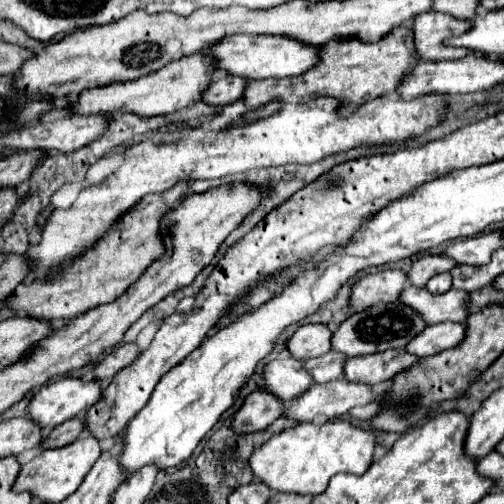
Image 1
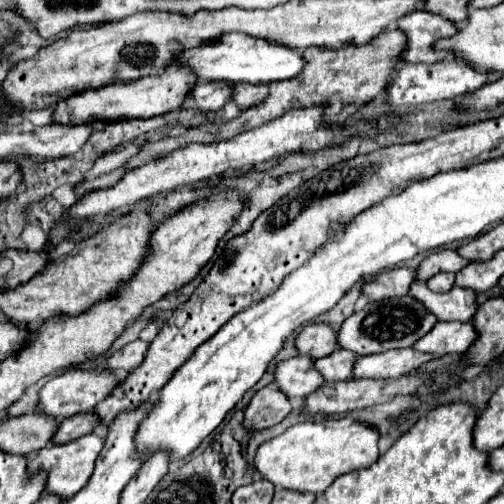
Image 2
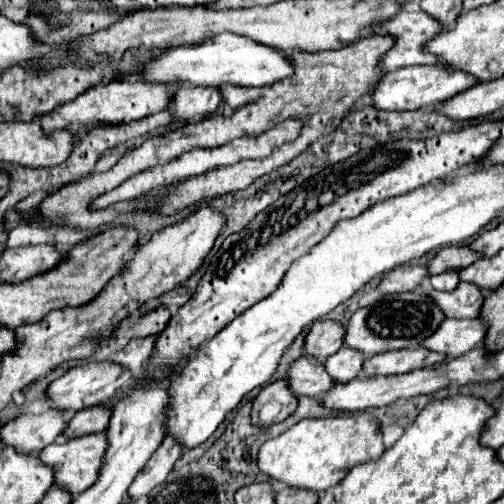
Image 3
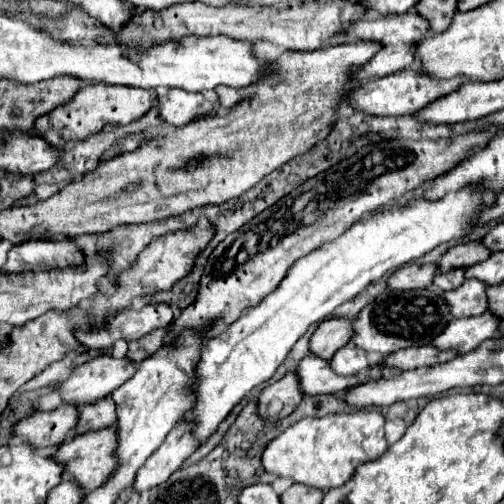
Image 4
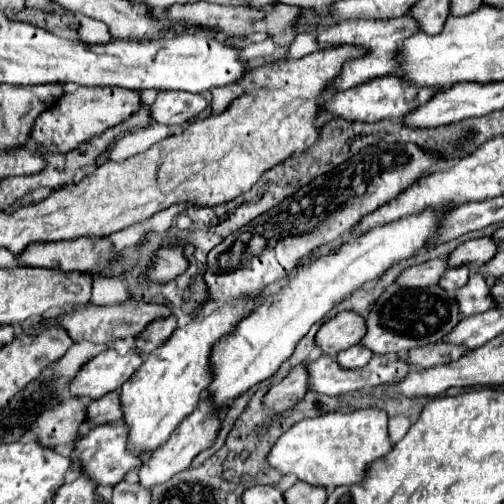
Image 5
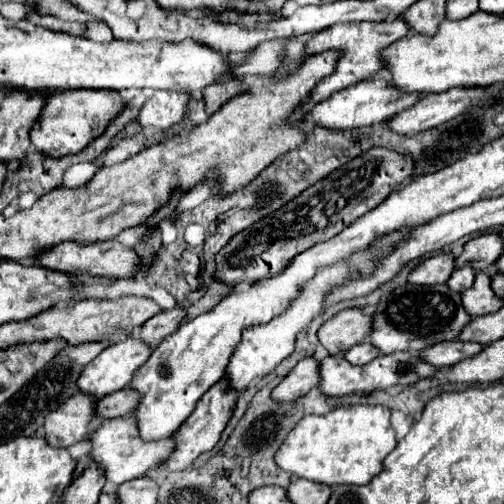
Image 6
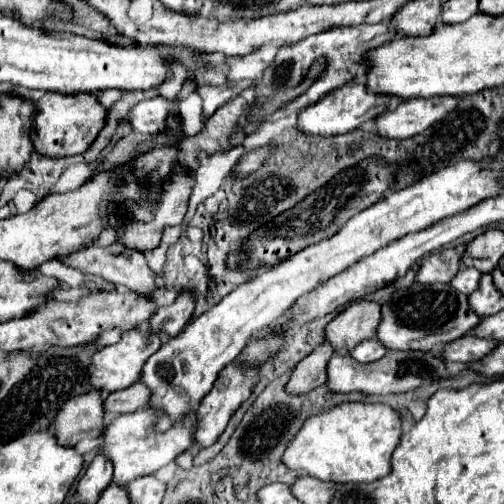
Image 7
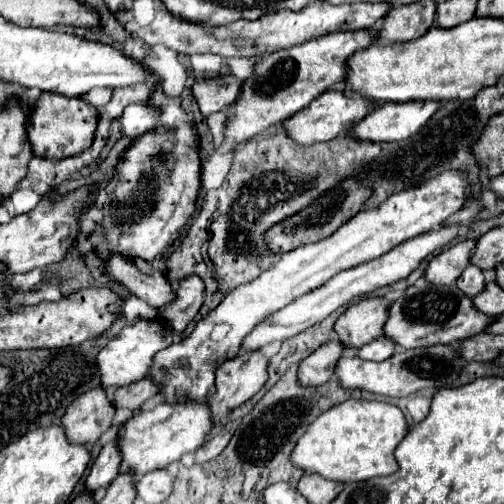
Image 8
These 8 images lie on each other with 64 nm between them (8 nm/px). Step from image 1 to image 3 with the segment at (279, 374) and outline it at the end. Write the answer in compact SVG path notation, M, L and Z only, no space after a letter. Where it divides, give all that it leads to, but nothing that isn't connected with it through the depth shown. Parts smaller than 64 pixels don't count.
M306 354L298 358L288 370L290 390L296 396L324 396L328 388L332 388L334 380L328 376L324 364L314 356Z

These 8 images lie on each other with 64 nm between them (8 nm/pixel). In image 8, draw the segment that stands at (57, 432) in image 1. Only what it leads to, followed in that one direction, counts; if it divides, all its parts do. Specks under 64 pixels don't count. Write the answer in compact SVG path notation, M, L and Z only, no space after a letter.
M146 376L144 380L136 380L136 384L128 384L124 388L118 388L114 394L114 406L116 408L130 408L138 410L148 398L152 398L160 388Z

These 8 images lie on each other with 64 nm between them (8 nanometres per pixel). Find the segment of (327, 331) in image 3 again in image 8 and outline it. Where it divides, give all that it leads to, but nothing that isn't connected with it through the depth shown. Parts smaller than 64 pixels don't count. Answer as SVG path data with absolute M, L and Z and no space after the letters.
M362 298L350 306L334 326L340 342L348 348L360 348L384 336L388 304L390 300L386 298Z

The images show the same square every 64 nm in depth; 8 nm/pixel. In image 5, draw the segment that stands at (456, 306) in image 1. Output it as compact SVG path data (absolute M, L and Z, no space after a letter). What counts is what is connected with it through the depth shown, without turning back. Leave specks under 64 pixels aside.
M476 272L470 276L468 284L458 290L456 300L460 304L460 314L462 316L472 316L480 314L486 310L492 310L496 302L490 296L490 286L484 276L478 276Z

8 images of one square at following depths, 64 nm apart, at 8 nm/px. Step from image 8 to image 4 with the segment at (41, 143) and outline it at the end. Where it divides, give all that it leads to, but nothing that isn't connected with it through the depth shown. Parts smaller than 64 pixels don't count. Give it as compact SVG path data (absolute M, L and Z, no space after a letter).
M82 84L72 102L56 106L52 112L40 116L34 124L34 134L48 140L50 146L62 150L70 140L84 140L104 126L126 124L144 116L152 108L152 90L106 84Z

